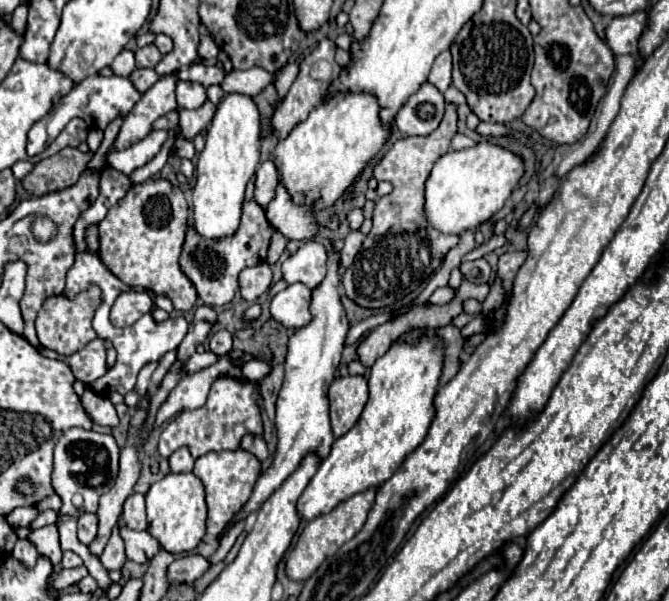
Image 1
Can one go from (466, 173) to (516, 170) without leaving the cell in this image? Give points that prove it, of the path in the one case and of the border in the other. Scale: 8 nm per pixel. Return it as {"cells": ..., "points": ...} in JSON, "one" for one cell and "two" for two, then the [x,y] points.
{"cells":"one","points":[[492,180]]}

